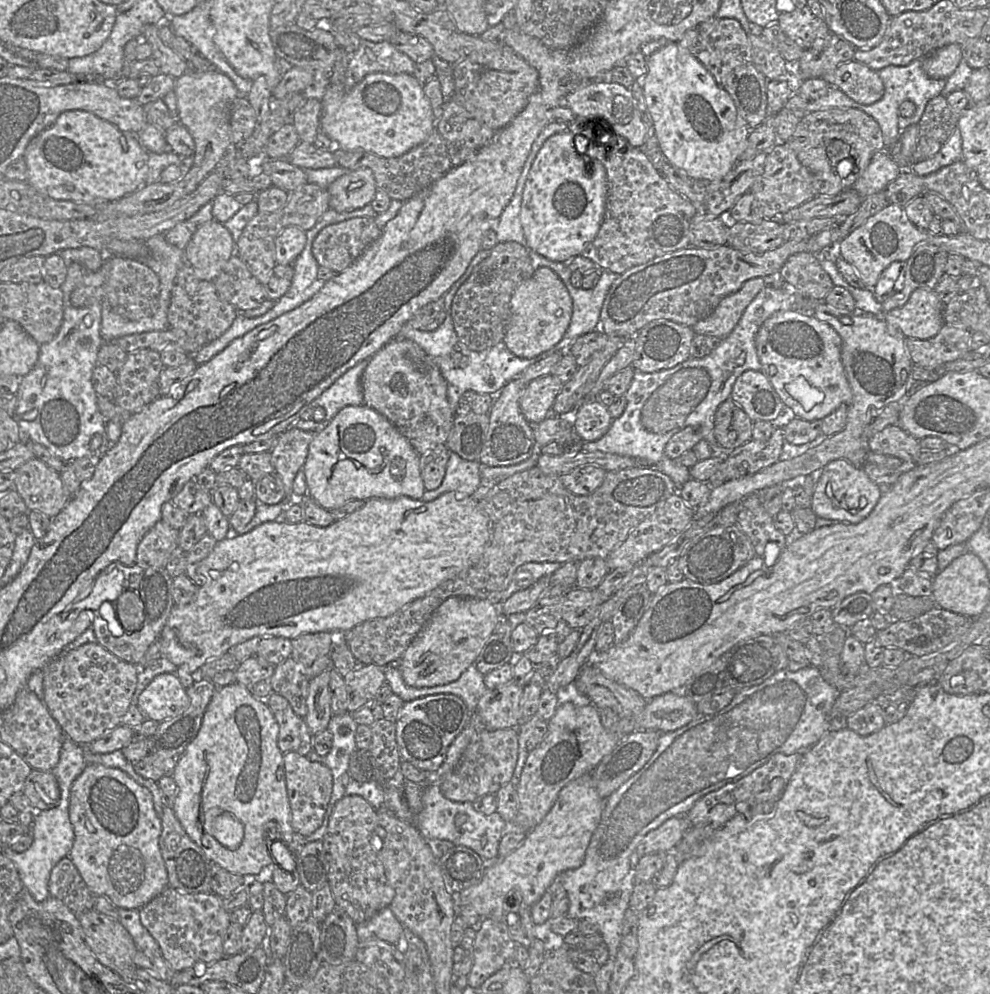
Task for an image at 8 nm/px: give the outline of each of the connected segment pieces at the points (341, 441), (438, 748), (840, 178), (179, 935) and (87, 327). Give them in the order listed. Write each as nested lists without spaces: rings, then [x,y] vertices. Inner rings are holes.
[[[347,406],[321,431],[315,433],[309,444],[303,466],[309,494],[321,507],[337,509],[351,500],[366,501],[370,498],[393,499],[407,496],[421,499],[426,491],[420,471],[420,455],[408,439],[383,415],[365,406]]]
[[[436,694],[404,703],[396,719],[396,739],[402,760],[416,768],[438,773],[453,740],[470,720],[464,701],[454,694]]]
[[[831,108],[807,113],[800,119],[787,145],[798,160],[814,176],[816,195],[837,195],[851,189],[854,182],[865,171],[873,155],[885,148],[881,128],[878,122],[862,110],[856,108]],[[833,140],[841,140],[850,146],[850,157],[853,160],[853,172],[848,176],[837,173],[827,156],[827,146]]]
[[[167,887],[139,909],[142,925],[158,942],[162,957],[174,971],[205,967],[225,957],[223,942],[231,920],[222,901],[213,892],[183,893]]]
[[[73,262],[68,266],[65,282],[60,286],[63,293],[63,321],[55,338],[40,345],[39,357],[32,370],[21,377],[17,395],[17,404],[14,418],[20,429],[20,441],[33,441],[45,446],[51,453],[63,460],[86,458],[93,455],[102,456],[110,448],[106,435],[106,420],[99,411],[97,405],[97,394],[92,384],[92,373],[98,364],[98,351],[103,344],[101,336],[101,303],[88,297],[85,307],[76,308],[70,303],[70,295],[80,284],[84,275],[88,272],[79,263]],[[95,434],[103,437],[101,446],[97,451],[90,449],[89,443]]]

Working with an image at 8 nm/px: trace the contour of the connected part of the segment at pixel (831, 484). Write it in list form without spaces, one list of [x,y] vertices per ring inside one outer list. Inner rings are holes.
[[[838,459],[822,469],[812,495],[811,509],[820,518],[857,524],[869,516],[882,495],[879,486],[869,478],[863,467]]]

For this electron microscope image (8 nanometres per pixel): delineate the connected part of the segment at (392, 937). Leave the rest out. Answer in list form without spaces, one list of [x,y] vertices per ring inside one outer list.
[[[385,907],[369,920],[356,925],[360,942],[377,938],[384,942],[402,946],[404,941],[404,926],[389,907]]]

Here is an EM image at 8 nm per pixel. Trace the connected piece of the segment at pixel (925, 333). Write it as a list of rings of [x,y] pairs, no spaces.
[[[918,288],[913,291],[904,306],[883,313],[883,318],[889,326],[898,328],[906,338],[927,340],[937,335],[945,324],[944,306],[934,289]]]

